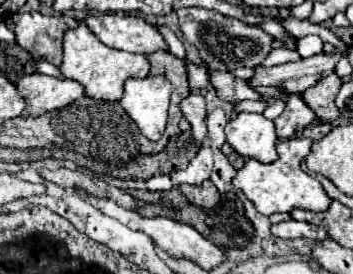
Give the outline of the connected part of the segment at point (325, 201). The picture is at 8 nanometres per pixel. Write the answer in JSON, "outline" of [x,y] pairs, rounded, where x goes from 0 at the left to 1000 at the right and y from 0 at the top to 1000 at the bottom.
{"outline":[[[881,482],[802,511],[785,526],[790,577],[779,591],[745,599],[734,584],[705,577],[688,599],[688,613],[671,620],[654,672],[677,686],[722,745],[722,759],[751,788],[768,788],[779,774],[824,774],[830,759],[858,759],[858,766],[887,766],[887,774],[926,766],[938,745],[938,723],[921,708],[915,679],[887,642],[853,620],[853,591],[875,562],[881,526],[887,526]]]}

